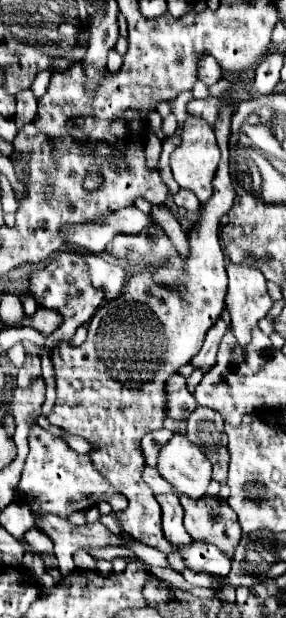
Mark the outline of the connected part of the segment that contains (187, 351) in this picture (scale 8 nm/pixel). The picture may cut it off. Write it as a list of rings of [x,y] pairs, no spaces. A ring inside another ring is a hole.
[[[230,110],[218,114],[218,126],[214,126],[218,146],[222,152],[218,174],[214,176],[214,194],[206,206],[200,208],[200,218],[194,222],[194,234],[188,238],[190,254],[184,260],[186,276],[180,278],[178,288],[162,286],[152,280],[154,266],[132,268],[132,278],[122,294],[106,302],[88,324],[88,338],[82,346],[74,348],[66,342],[54,348],[52,362],[56,368],[56,406],[46,416],[50,424],[86,438],[98,450],[90,454],[96,470],[128,498],[128,508],[116,514],[116,520],[126,536],[146,546],[170,554],[172,546],[162,536],[160,506],[152,490],[142,480],[144,454],[140,440],[144,434],[162,428],[166,418],[166,392],[162,382],[144,386],[124,386],[108,376],[108,354],[122,354],[122,350],[162,350],[162,354],[174,354],[174,364],[188,364],[202,348],[206,330],[214,326],[224,310],[226,298],[226,264],[224,252],[218,240],[220,218],[232,208],[236,190],[228,172],[228,138],[230,138]],[[124,342],[124,344],[118,344]],[[124,404],[130,404],[124,408]]]

